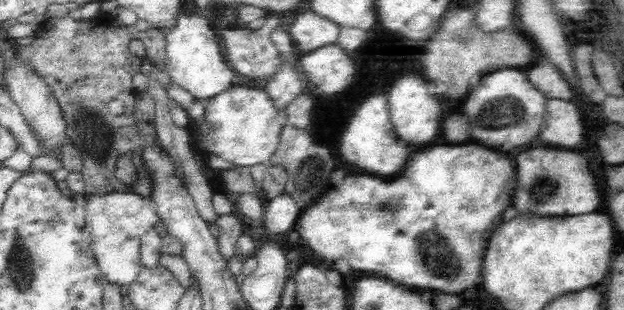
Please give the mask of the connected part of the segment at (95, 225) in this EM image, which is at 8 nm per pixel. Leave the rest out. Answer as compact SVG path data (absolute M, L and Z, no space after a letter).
M111 192L97 196L86 195L85 200L87 200L86 227L92 242L91 252L96 265L101 271L103 280L113 284L130 285L144 267L143 264L140 264L141 237L157 222L160 222L155 206L150 199L145 199L145 197L136 192Z

